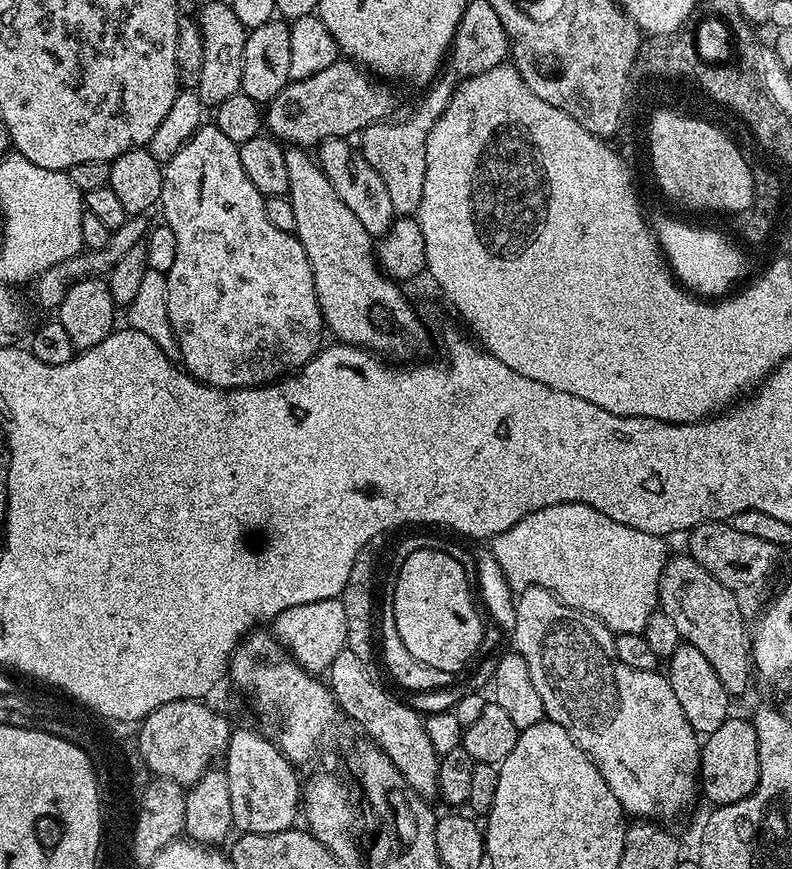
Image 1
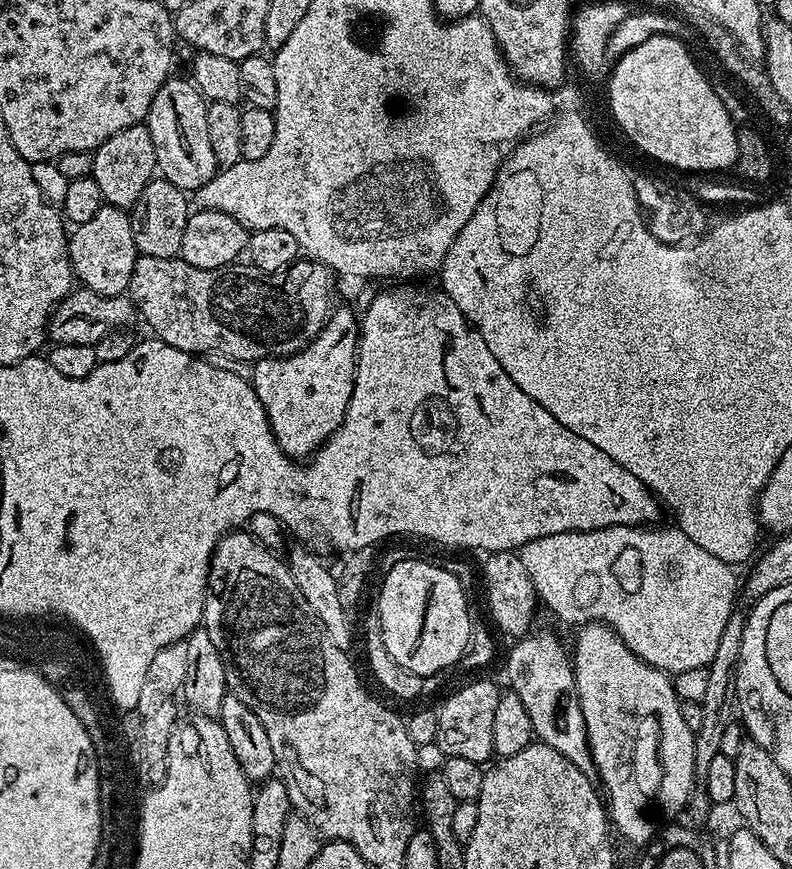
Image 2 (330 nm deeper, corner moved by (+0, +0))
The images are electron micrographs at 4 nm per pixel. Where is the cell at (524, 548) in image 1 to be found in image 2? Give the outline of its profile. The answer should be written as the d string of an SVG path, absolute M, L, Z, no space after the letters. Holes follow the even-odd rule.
M619 524L618 526L599 528L589 532L550 534L546 538L534 538L530 542L526 542L518 549L518 555L522 566L526 566L526 574L534 586L539 603L543 607L545 604L562 623L576 624L575 626L583 626L593 622L608 624L616 631L618 638L622 638L622 642L626 642L626 646L630 646L630 650L635 656L642 658L642 662L646 662L650 666L669 674L675 674L682 670L707 668L708 663L714 658L714 653L718 650L718 642L722 638L722 630L726 630L726 622L730 622L730 614L737 607L738 580L736 584L736 576L732 573L735 571L733 565L722 562L722 558L714 558L714 554L709 554L708 551L702 550L702 546L698 546L698 542L690 542L690 538L686 538L686 534L681 528L675 526L669 526L669 528L660 527L624 526Z

